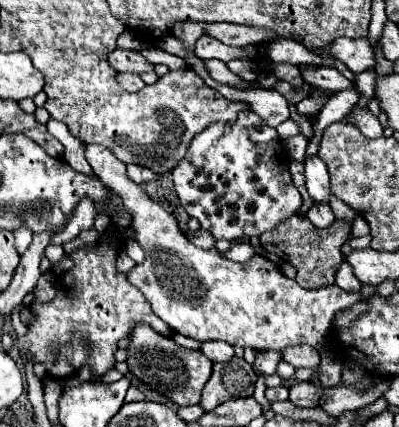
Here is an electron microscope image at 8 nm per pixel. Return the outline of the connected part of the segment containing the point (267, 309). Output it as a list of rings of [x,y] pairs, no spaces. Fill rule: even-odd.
[[[87,145],[85,159],[103,185],[119,193],[123,205],[131,211],[131,227],[135,229],[135,241],[139,241],[145,249],[145,261],[135,265],[127,277],[145,295],[153,313],[175,333],[197,341],[221,339],[231,345],[251,347],[257,351],[267,351],[259,347],[279,351],[289,345],[305,343],[321,353],[321,387],[335,387],[341,381],[341,361],[327,343],[329,323],[337,311],[371,297],[377,291],[375,285],[363,283],[359,293],[343,291],[337,285],[303,289],[295,279],[285,277],[279,267],[263,255],[237,263],[223,257],[217,249],[199,249],[185,237],[175,217],[159,203],[151,201],[145,191],[127,177],[125,163],[121,163],[107,147]]]

